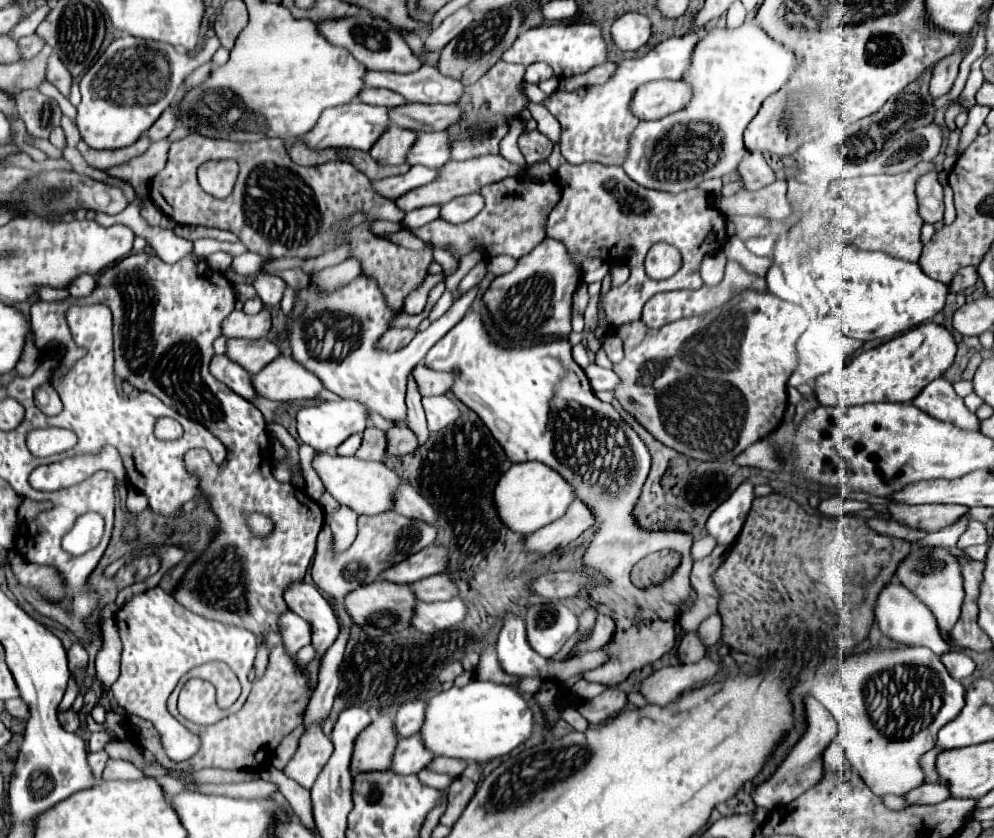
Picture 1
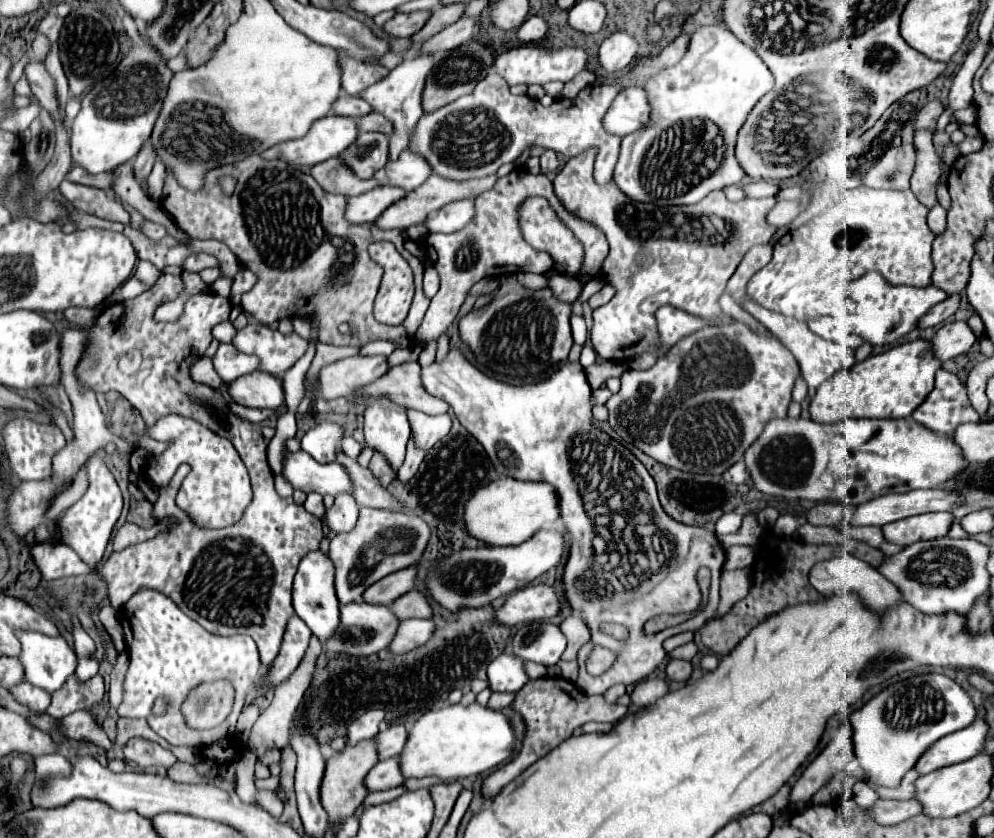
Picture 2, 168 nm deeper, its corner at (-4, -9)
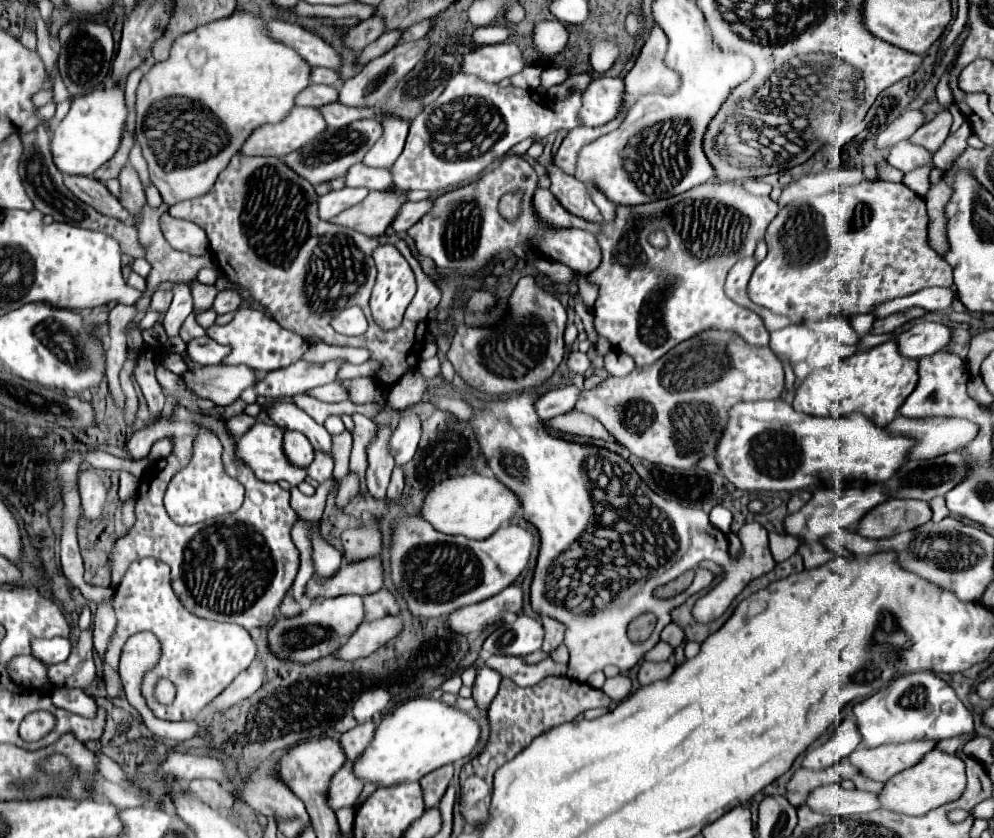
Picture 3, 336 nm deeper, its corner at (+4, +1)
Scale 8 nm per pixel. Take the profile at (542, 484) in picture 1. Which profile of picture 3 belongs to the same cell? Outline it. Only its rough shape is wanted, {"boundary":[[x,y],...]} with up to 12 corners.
{"boundary":[[498,478],[436,484],[422,516],[442,534],[484,540],[522,504]]}

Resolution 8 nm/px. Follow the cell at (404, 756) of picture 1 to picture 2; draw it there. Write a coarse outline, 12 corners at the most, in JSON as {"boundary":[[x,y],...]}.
{"boundary":[[398,758],[378,762],[364,778],[368,792],[404,782]]}

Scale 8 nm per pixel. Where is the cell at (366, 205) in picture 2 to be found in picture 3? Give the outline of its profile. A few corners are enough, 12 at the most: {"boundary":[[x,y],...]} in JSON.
{"boundary":[[342,188],[318,200],[318,214],[330,220],[368,194],[368,188]]}

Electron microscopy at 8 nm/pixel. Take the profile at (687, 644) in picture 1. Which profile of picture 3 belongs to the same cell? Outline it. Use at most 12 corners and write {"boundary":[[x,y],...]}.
{"boundary":[[644,662],[638,672],[642,686],[674,672],[670,662]]}

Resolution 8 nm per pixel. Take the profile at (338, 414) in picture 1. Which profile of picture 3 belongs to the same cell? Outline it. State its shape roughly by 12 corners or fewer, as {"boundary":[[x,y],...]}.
{"boundary":[[284,432],[284,452],[290,462],[308,466],[314,448],[302,432]]}

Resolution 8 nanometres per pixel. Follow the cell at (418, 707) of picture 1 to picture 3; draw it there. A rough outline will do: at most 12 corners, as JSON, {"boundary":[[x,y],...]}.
{"boundary":[[366,722],[340,736],[348,760],[356,760],[374,738]]}

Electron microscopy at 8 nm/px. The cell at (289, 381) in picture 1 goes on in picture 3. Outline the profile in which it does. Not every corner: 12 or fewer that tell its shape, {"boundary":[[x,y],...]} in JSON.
{"boundary":[[202,366],[184,374],[196,396],[228,406],[258,372],[248,366]]}

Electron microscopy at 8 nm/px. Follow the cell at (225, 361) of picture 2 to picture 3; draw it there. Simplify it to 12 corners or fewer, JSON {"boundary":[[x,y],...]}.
{"boundary":[[202,336],[188,342],[186,354],[202,366],[216,366],[230,348]]}

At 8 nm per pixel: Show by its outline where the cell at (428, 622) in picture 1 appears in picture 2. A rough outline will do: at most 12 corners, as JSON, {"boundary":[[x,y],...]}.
{"boundary":[[406,620],[388,650],[406,654],[430,640],[432,620]]}

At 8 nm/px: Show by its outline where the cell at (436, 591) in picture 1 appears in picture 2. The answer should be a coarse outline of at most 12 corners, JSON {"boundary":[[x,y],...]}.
{"boundary":[[416,590],[392,602],[398,620],[432,618],[432,608]]}

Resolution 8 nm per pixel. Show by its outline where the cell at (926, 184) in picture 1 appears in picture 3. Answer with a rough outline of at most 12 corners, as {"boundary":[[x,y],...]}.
{"boundary":[[910,140],[890,148],[888,162],[902,172],[932,166],[926,148]]}

